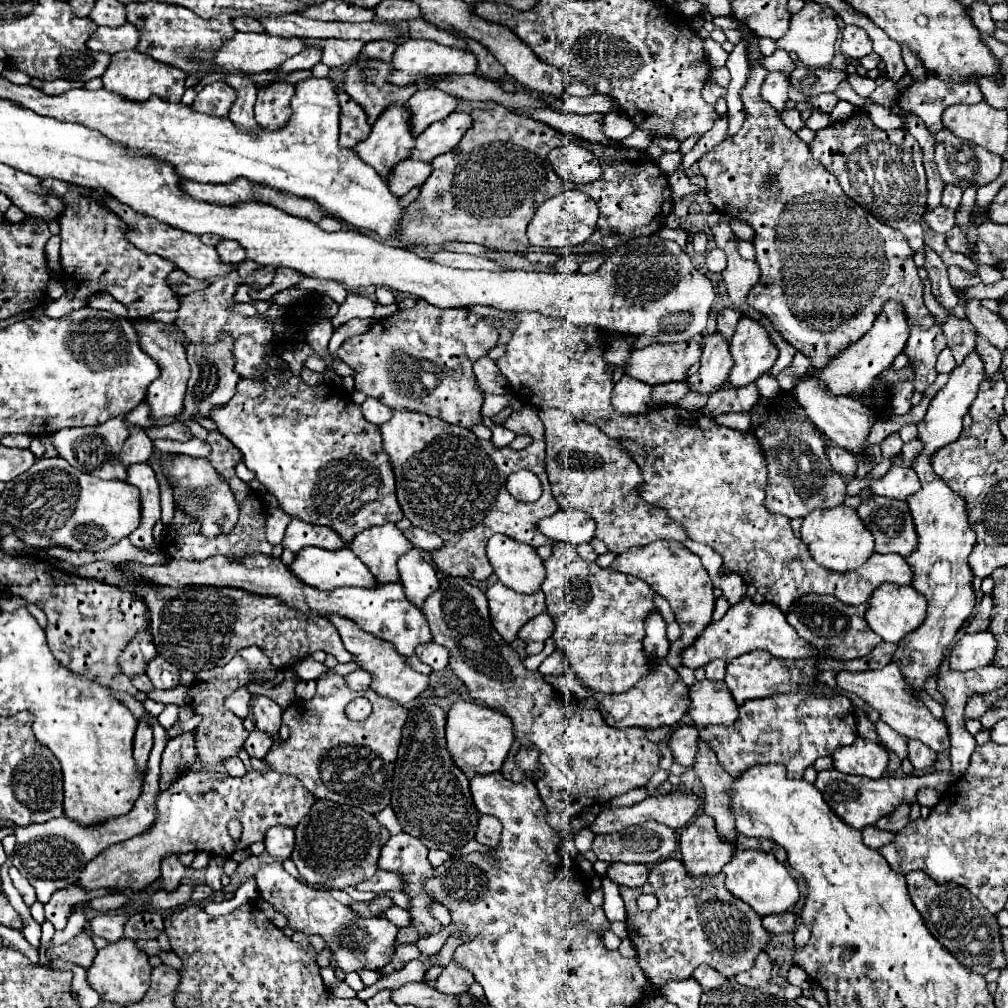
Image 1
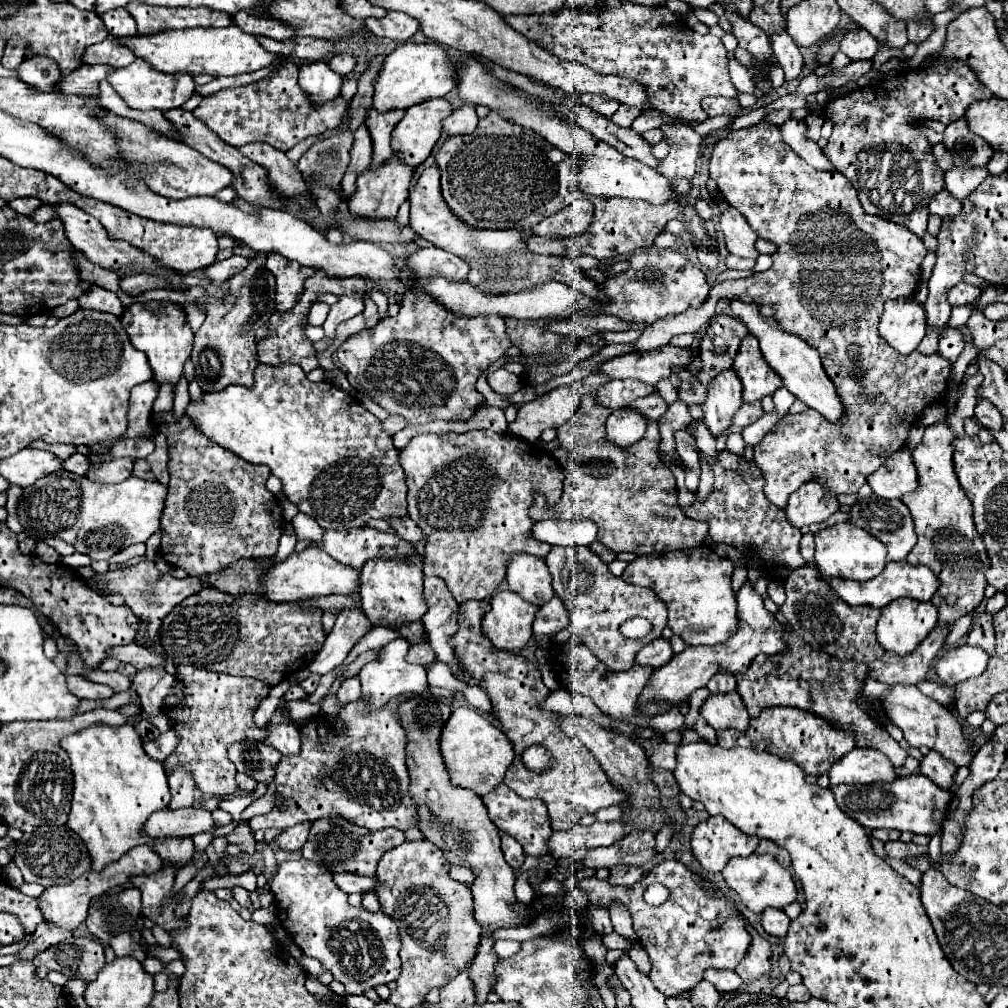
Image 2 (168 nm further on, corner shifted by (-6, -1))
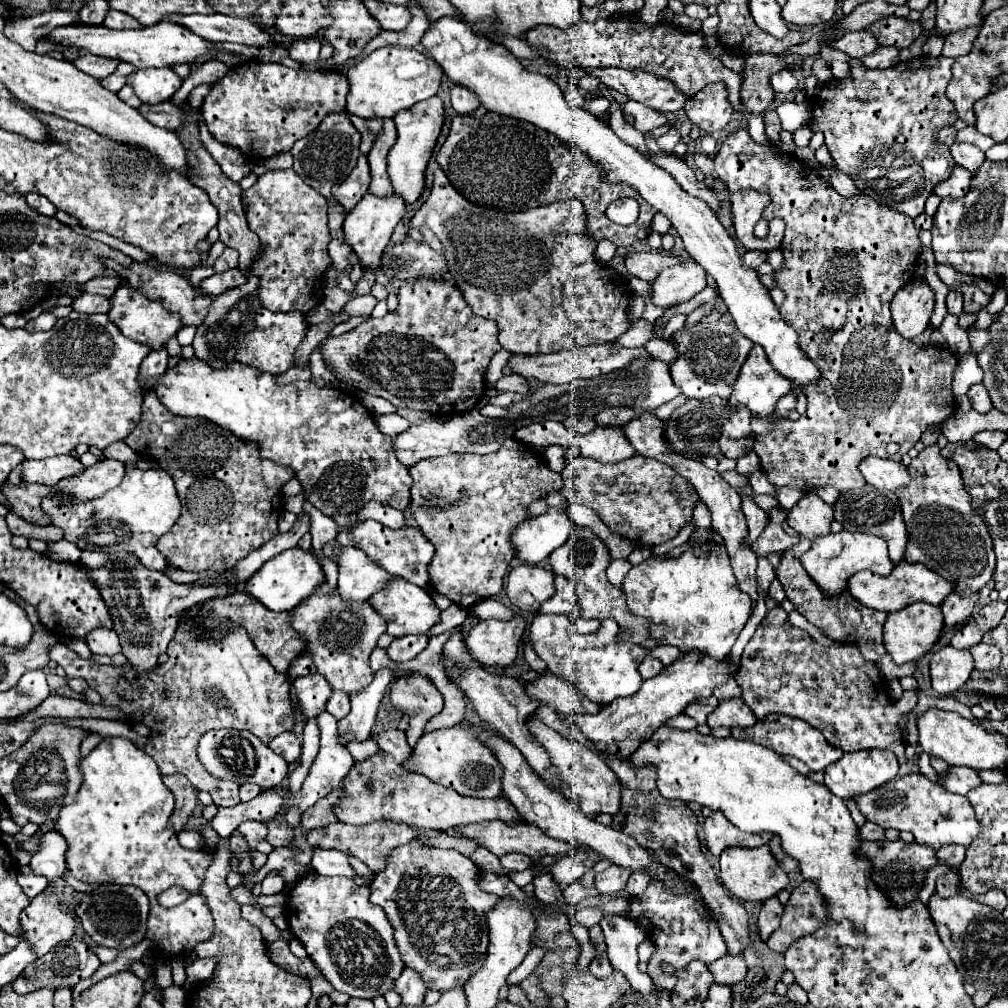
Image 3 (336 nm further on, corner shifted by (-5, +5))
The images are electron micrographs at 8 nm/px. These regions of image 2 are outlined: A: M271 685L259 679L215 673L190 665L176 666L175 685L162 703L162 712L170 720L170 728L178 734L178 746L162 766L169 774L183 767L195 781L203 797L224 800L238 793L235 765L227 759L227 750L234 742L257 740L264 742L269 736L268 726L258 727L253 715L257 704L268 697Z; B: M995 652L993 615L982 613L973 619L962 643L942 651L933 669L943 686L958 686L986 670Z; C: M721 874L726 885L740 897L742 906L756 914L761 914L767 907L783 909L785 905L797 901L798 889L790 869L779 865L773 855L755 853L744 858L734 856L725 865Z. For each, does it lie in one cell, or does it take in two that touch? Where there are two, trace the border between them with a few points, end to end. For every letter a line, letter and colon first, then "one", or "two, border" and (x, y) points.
A: one
B: two, border (962, 642), (971, 646), (977, 646), (990, 657)
C: one

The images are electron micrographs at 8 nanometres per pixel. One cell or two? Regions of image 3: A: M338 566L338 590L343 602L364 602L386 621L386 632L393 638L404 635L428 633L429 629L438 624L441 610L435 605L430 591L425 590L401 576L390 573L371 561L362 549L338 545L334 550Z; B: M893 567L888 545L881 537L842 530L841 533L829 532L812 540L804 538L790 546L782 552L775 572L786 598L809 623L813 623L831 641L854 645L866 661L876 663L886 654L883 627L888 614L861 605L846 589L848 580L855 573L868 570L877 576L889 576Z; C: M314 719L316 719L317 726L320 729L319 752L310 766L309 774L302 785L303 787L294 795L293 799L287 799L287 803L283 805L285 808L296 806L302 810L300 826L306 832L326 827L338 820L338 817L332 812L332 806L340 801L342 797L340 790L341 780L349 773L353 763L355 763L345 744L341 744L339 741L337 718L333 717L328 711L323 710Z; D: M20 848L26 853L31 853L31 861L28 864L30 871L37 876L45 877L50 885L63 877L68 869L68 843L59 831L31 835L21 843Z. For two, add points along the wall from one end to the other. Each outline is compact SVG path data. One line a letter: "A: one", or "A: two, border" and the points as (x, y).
A: two, border (391, 575), (380, 588), (368, 600)
B: two, border (812, 540), (810, 546), (799, 559), (805, 571), (827, 595), (831, 596), (845, 592)
C: two, border (339, 788), (335, 788), (302, 812)
D: one

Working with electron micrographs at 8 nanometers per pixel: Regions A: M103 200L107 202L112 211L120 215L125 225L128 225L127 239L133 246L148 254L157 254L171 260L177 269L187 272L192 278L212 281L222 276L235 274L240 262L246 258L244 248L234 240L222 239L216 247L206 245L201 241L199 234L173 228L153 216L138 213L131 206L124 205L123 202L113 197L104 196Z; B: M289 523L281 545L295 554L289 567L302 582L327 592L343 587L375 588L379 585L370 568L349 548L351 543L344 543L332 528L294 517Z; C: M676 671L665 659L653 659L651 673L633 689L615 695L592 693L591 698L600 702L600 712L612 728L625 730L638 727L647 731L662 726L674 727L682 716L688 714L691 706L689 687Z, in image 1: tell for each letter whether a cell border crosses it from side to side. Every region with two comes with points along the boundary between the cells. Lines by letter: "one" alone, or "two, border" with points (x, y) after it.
A: two, border (216, 247), (215, 249), (221, 259), (228, 263), (239, 263)
B: two, border (348, 547), (325, 549), (317, 545), (307, 545), (295, 554)
C: one

